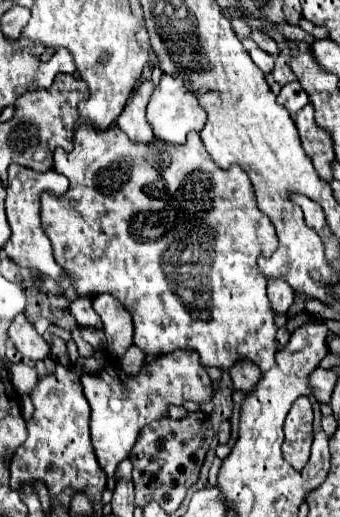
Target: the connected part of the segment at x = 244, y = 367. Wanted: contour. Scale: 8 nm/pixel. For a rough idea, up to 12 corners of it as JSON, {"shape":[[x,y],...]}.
{"shape":[[239,360],[229,374],[233,388],[251,390],[261,370],[249,360]]}

